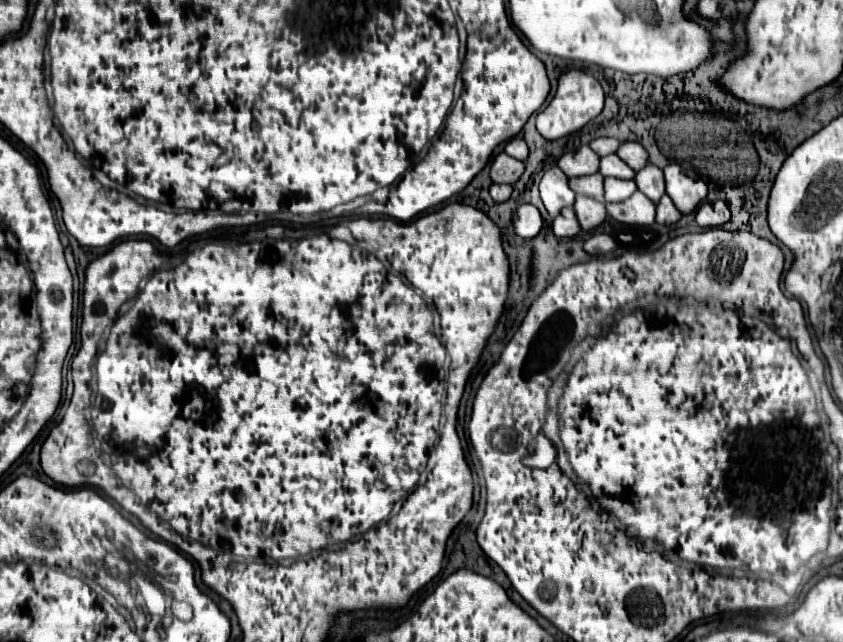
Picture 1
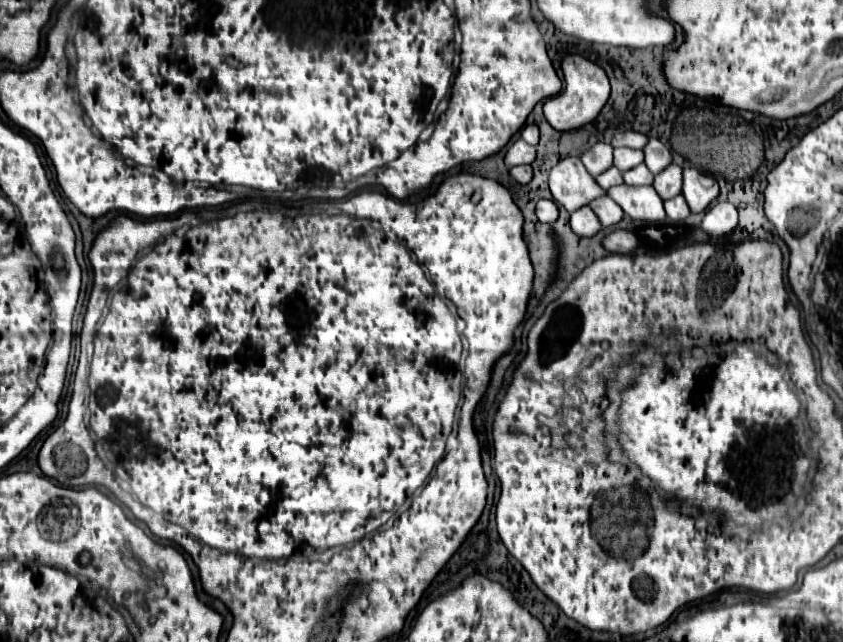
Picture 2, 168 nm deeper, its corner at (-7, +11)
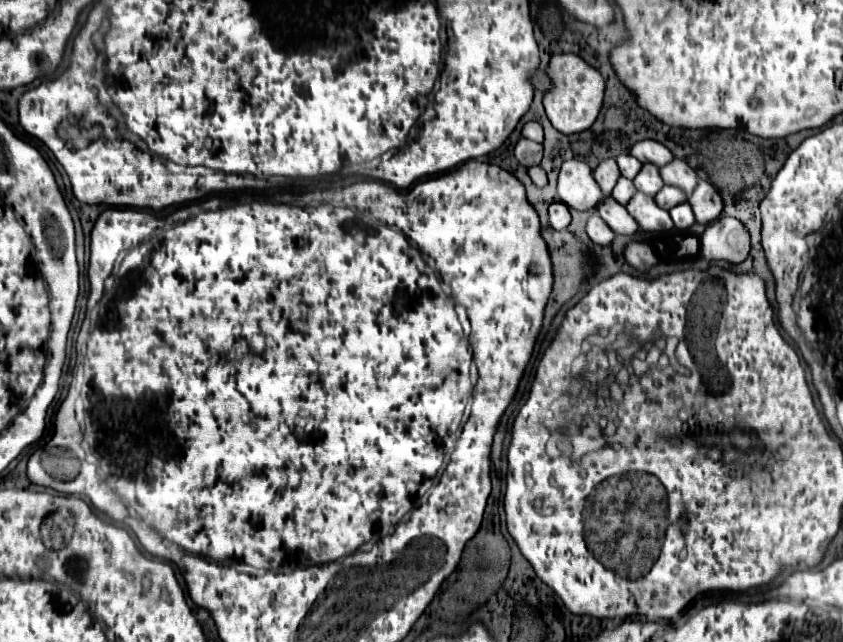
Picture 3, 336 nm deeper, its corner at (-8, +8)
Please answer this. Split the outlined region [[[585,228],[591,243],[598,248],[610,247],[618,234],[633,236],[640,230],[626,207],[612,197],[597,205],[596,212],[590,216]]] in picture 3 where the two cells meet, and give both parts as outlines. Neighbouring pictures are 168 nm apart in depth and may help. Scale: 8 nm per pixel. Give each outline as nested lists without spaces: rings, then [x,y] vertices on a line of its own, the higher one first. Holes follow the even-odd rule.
[[[608,197],[600,205],[597,205],[596,213],[617,235],[633,236],[640,230],[635,218],[629,214],[626,207],[618,204],[612,197]]]
[[[596,212],[590,216],[585,228],[591,243],[598,248],[610,247],[610,244],[615,240],[614,238],[617,237],[617,234],[607,226],[606,222]]]

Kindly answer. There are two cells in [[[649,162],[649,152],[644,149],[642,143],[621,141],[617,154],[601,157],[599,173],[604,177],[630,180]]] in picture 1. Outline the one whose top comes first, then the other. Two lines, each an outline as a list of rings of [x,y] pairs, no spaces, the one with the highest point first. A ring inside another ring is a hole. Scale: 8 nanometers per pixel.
[[[621,141],[617,156],[620,156],[635,173],[640,172],[650,162],[649,152],[644,149],[642,143],[636,141]]]
[[[609,154],[609,156],[603,156],[600,159],[599,173],[604,177],[621,178],[625,180],[634,179],[635,172],[632,168],[617,156],[617,154]]]

